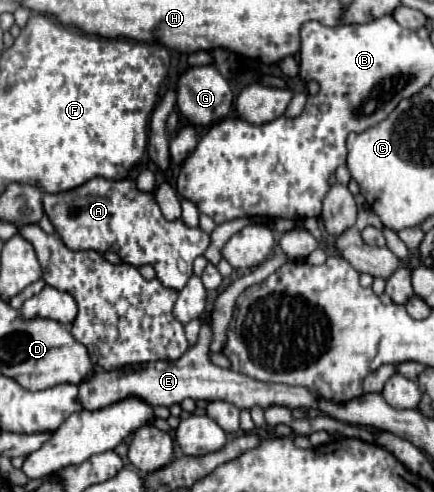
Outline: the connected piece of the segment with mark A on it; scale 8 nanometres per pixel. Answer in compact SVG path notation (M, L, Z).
M95 177L87 183L83 183L81 187L65 191L65 193L55 193L55 195L45 193L43 207L45 207L47 217L55 225L59 237L63 239L63 243L69 249L93 249L93 251L103 253L103 245L105 245L109 251L117 253L125 263L129 263L133 267L153 265L157 279L165 287L175 289L175 291L181 291L185 287L185 283L193 275L195 257L203 255L205 249L211 245L211 235L205 233L201 227L189 227L183 223L183 219L175 219L175 221L165 219L159 205L157 205L155 193L139 191L135 181L131 181L131 179L111 181L111 179Z

